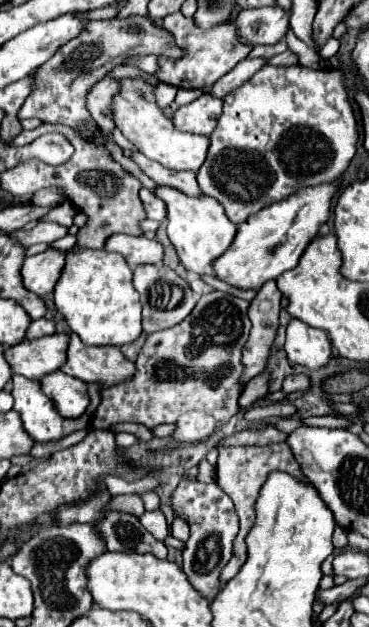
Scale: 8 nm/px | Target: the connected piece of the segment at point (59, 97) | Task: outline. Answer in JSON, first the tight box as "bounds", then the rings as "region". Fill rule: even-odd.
{"bounds":[19,17,181,129],"region":[[[145,17],[89,21],[81,35],[61,45],[49,61],[33,71],[33,91],[29,93],[29,99],[25,99],[19,111],[19,119],[37,117],[44,123],[69,125],[73,129],[95,125],[85,107],[85,95],[89,87],[93,87],[115,65],[131,55],[179,57],[181,49],[173,47],[173,39],[167,35],[167,31],[163,31],[159,23],[153,23]]]}

